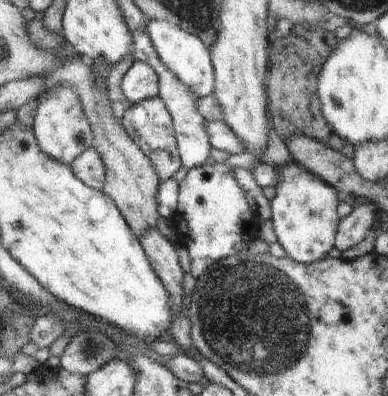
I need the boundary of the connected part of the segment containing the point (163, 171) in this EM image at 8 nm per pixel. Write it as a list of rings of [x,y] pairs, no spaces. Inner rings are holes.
[[[158,96],[145,99],[126,109],[121,121],[123,121],[122,125],[127,131],[127,135],[133,139],[133,142],[153,165],[160,182],[172,179],[173,175],[182,167],[182,162],[176,143],[173,121],[165,103]]]

